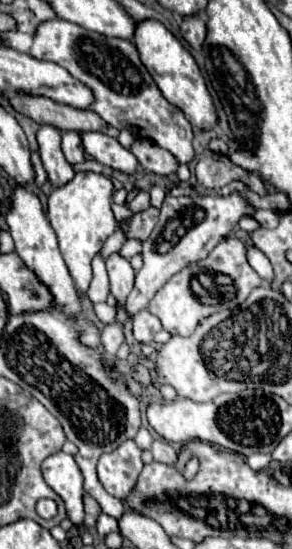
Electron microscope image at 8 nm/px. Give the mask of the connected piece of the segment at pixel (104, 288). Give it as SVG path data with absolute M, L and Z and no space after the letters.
M97 253L93 257L93 281L89 285L87 297L97 303L97 301L105 301L109 295L109 277L105 271L105 261L101 257L101 253Z

